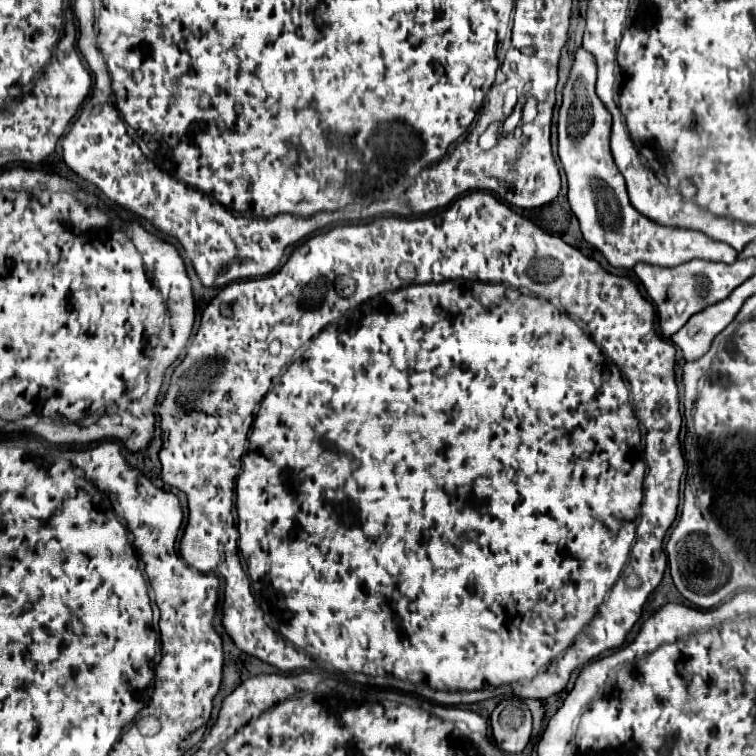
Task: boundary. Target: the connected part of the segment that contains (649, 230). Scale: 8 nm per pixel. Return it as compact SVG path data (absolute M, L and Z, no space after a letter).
M577 49L569 79L563 89L563 105L559 109L559 159L563 163L569 181L569 205L579 219L581 233L587 243L597 247L613 267L631 269L635 263L651 263L661 267L675 267L691 259L733 263L737 251L727 243L717 243L701 231L685 231L681 227L657 227L651 219L645 219L629 201L625 179L613 163L609 149L611 115L605 111L601 99L595 93L597 63L589 51Z

